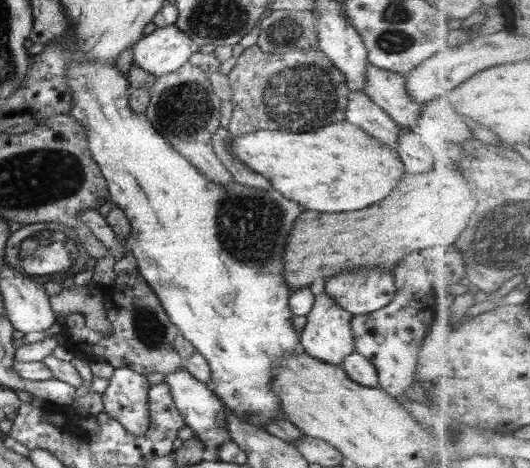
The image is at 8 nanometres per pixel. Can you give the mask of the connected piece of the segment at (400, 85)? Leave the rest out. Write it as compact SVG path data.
M368 62L363 78L364 93L387 112L400 129L419 130L415 124L421 115L423 104L411 98L401 73L389 72Z

